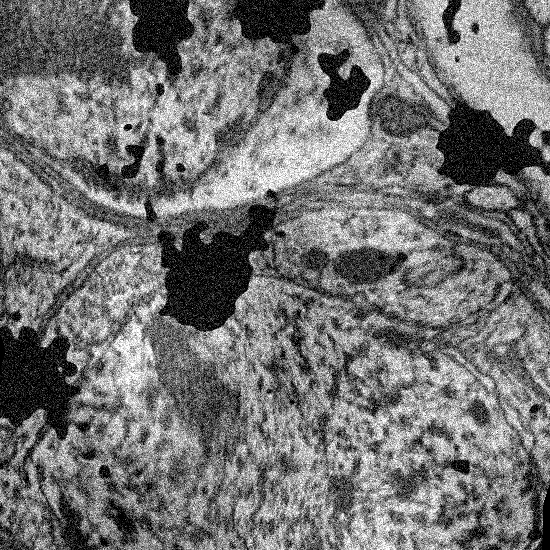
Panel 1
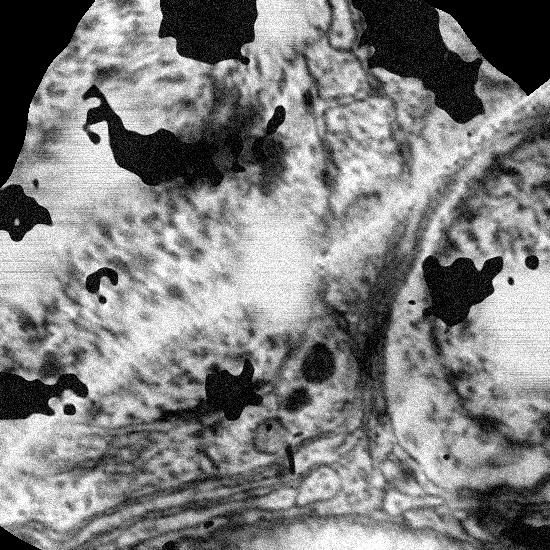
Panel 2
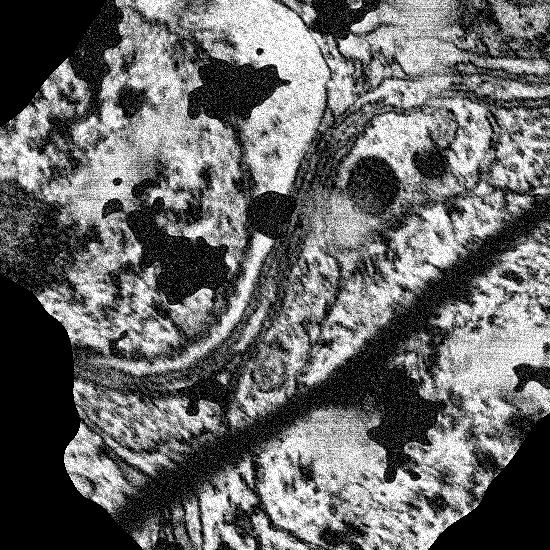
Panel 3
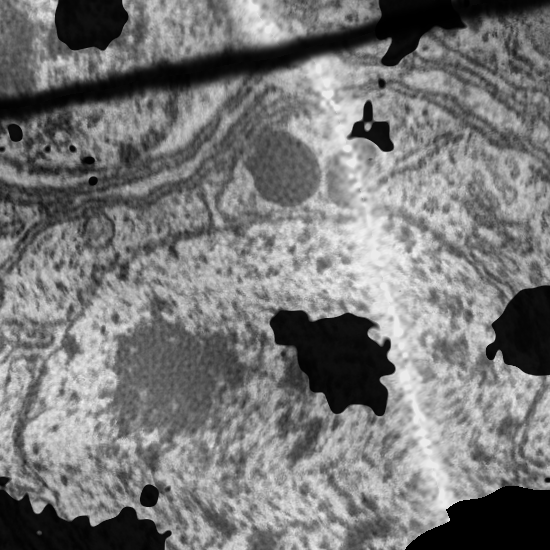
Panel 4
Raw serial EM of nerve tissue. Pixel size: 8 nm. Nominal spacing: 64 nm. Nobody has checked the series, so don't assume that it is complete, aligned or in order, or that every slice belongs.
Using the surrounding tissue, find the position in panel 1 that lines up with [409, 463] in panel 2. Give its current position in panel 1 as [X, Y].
[385, 120]

